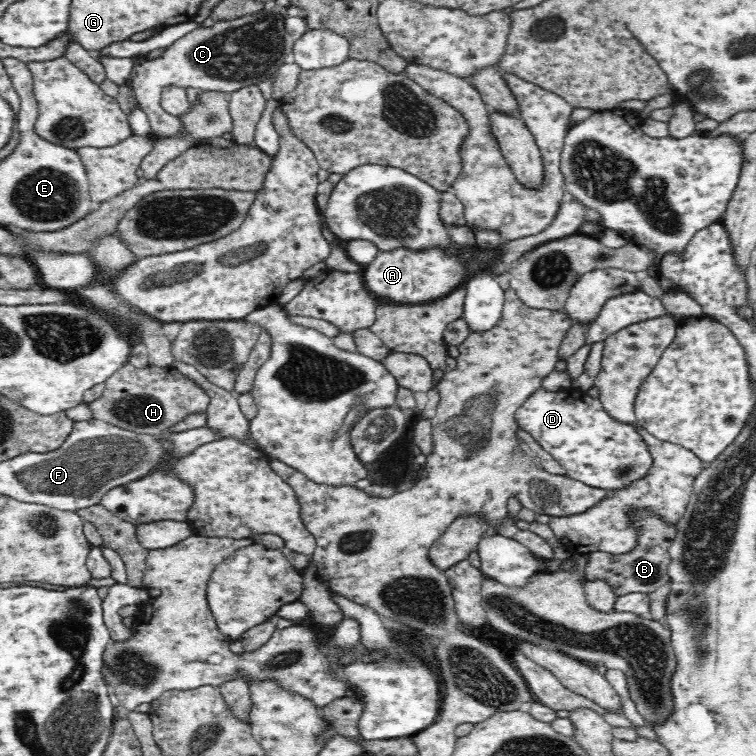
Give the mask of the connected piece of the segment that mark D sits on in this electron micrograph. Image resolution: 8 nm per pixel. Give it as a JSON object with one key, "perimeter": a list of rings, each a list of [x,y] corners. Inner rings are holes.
{"perimeter":[[[541,388],[518,408],[515,420],[522,430],[532,435],[536,442],[564,467],[567,477],[594,488],[606,489],[609,492],[626,488],[630,486],[630,482],[644,478],[653,464],[652,455],[643,437],[637,432],[637,427],[611,418],[605,412],[601,401],[591,398],[587,392],[573,389],[553,392]]]}

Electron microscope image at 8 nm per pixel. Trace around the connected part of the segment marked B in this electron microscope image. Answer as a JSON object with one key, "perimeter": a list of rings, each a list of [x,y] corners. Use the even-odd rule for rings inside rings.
{"perimeter":[[[649,510],[632,512],[631,522],[637,528],[637,541],[630,553],[615,555],[594,551],[586,554],[585,580],[605,580],[617,596],[634,592],[654,592],[670,580],[667,573],[671,561],[669,546],[677,534],[676,527]]]}

